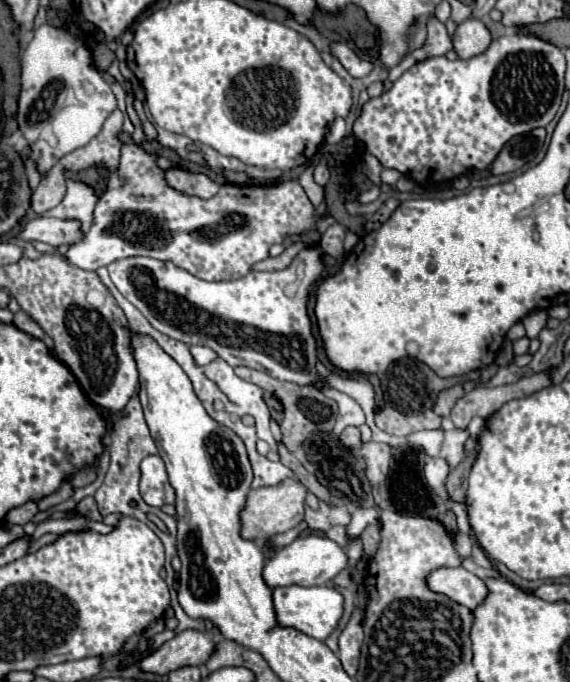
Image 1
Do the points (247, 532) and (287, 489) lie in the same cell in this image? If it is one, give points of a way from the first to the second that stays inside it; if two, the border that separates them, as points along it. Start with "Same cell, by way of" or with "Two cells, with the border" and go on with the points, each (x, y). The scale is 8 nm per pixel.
Same cell, by way of (260, 508)

